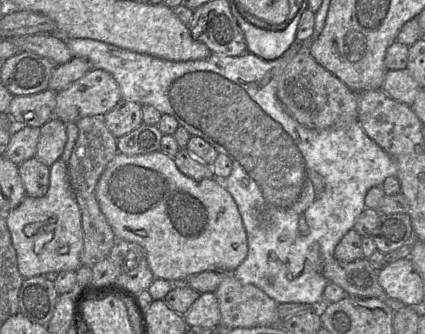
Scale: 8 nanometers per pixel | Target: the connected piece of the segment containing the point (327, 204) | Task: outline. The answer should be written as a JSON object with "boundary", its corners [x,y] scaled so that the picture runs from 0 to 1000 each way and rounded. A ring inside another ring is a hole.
{"boundary":[[[174,114],[153,120],[174,171],[202,180],[216,207],[240,207],[259,219],[278,249],[285,290],[296,302],[313,302],[327,314],[353,314],[379,341],[407,347],[424,377],[433,380],[449,407],[464,407],[489,425],[515,461],[536,464],[546,482],[546,515],[534,536],[506,533],[527,557],[548,590],[567,644],[584,719],[584,760],[576,778],[548,811],[548,826],[562,841],[593,850],[626,877],[654,910],[708,907],[753,913],[762,910],[762,865],[772,850],[758,808],[767,775],[786,766],[786,751],[802,713],[835,674],[838,659],[861,623],[859,587],[880,557],[896,557],[915,527],[932,527],[934,497],[927,479],[859,398],[840,362],[800,386],[746,389],[729,386],[682,347],[666,323],[652,290],[652,260],[661,225],[668,219],[685,171],[656,171],[645,180],[624,180],[605,165],[576,156],[560,168],[536,168],[518,159],[496,165],[475,180],[409,186],[344,162],[320,159],[285,141],[209,114]]]}

